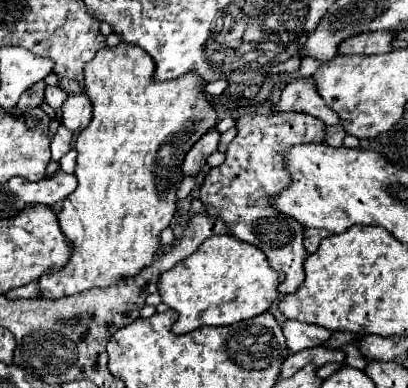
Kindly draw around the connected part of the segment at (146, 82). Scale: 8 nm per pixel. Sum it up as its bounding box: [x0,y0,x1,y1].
[39,41,219,299]

